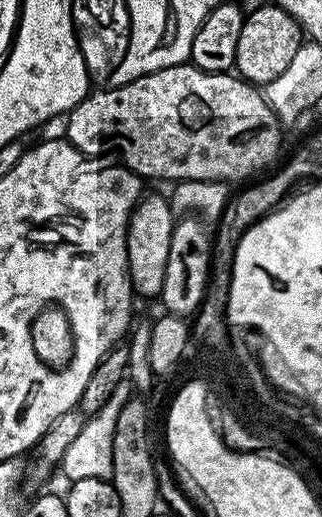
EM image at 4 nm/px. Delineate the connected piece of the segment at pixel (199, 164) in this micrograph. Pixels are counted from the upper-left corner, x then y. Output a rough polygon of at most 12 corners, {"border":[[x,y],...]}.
{"border":[[191,62],[92,91],[85,156],[233,184],[283,126],[258,87]]}

